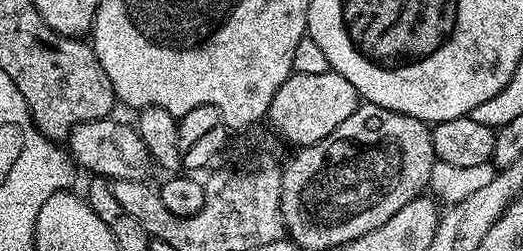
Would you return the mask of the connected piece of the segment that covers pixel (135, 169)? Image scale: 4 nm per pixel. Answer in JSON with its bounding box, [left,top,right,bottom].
[67,120,151,181]

